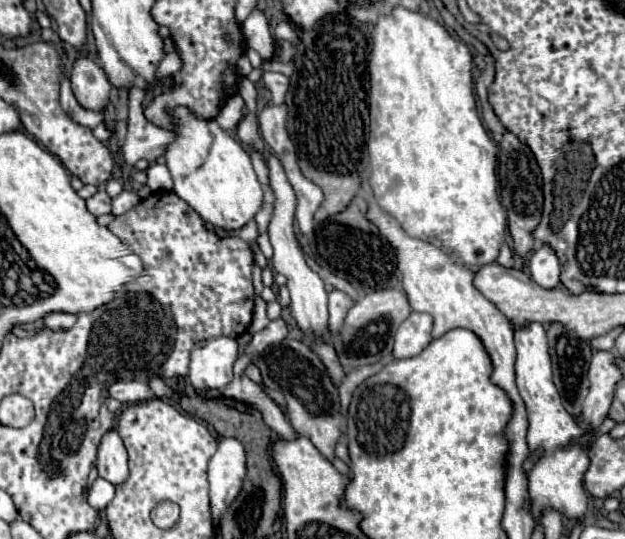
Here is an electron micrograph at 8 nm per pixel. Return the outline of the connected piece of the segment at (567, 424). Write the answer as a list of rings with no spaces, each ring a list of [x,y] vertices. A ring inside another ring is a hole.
[[[532,324],[530,328],[516,330],[516,384],[528,410],[528,448],[544,448],[544,456],[530,470],[530,498],[532,512],[538,516],[542,508],[556,508],[568,518],[584,518],[586,514],[586,492],[582,488],[582,476],[588,468],[588,448],[570,446],[572,438],[578,438],[584,430],[574,422],[574,418],[562,406],[561,396],[552,382],[552,362],[546,344],[546,330],[542,324]]]

